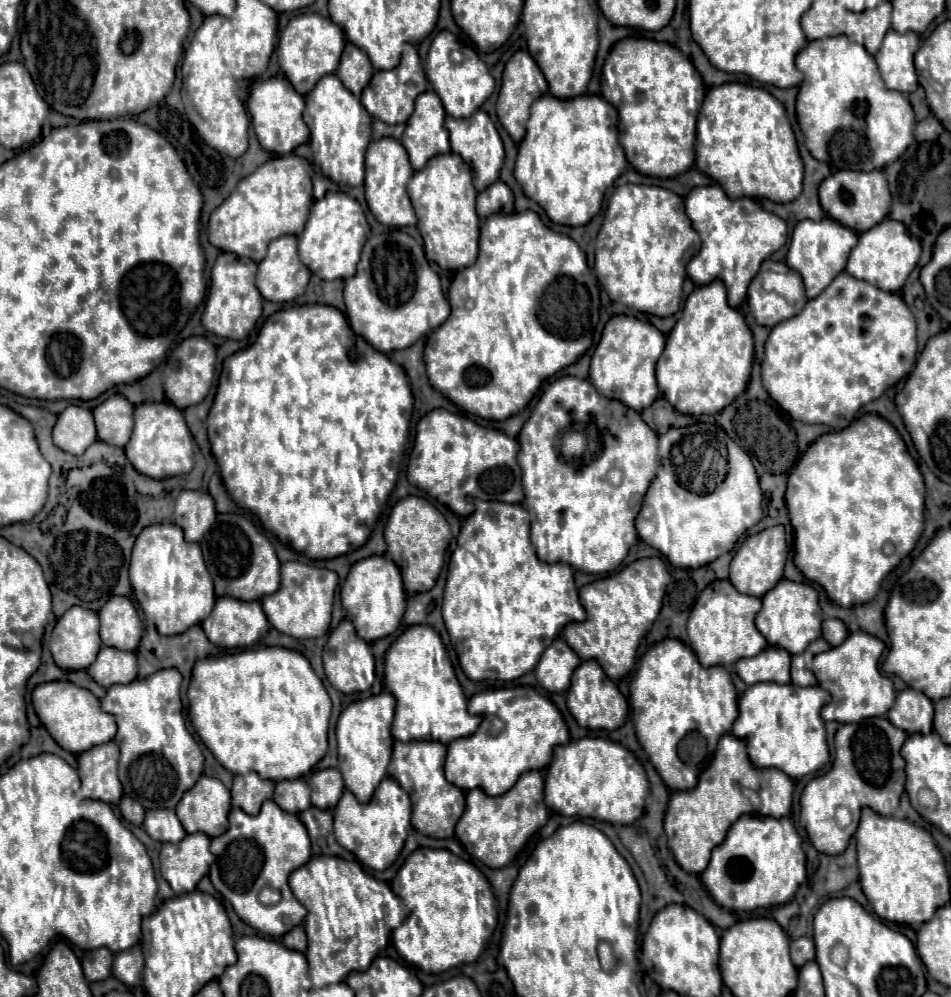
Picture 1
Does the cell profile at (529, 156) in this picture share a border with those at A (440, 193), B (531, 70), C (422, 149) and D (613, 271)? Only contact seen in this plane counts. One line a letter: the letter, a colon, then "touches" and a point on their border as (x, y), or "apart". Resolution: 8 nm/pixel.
A: apart
B: touches (528, 117)
C: apart
D: touches (604, 204)

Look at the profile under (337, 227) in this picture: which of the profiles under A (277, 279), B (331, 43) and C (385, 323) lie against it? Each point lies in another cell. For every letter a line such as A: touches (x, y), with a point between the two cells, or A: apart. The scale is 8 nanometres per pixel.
A: touches (299, 256)
B: apart
C: touches (360, 258)

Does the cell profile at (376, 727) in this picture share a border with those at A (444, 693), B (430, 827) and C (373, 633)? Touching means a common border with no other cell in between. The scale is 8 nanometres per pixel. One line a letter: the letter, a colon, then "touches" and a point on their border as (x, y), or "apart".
A: touches (394, 712)
B: touches (390, 757)
C: apart

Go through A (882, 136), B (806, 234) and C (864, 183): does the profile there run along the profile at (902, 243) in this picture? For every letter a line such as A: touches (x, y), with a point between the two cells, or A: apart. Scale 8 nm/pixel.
A: apart
B: touches (849, 252)
C: touches (874, 225)

